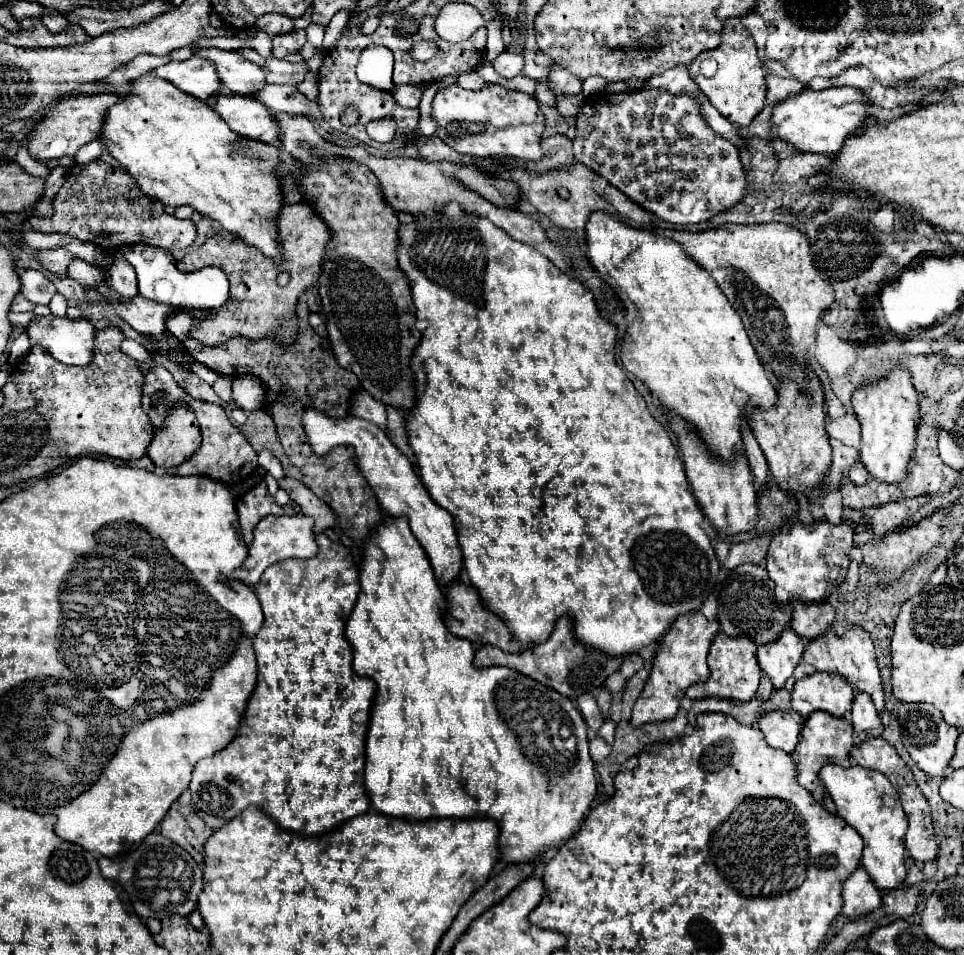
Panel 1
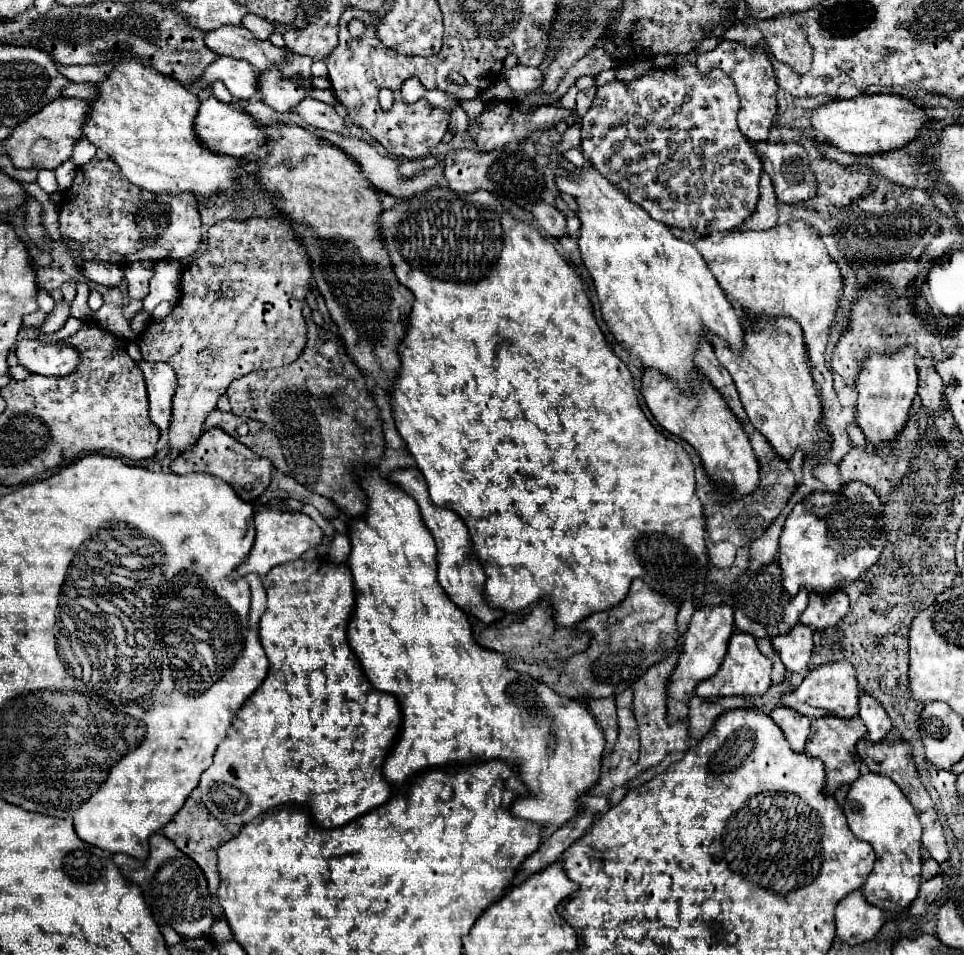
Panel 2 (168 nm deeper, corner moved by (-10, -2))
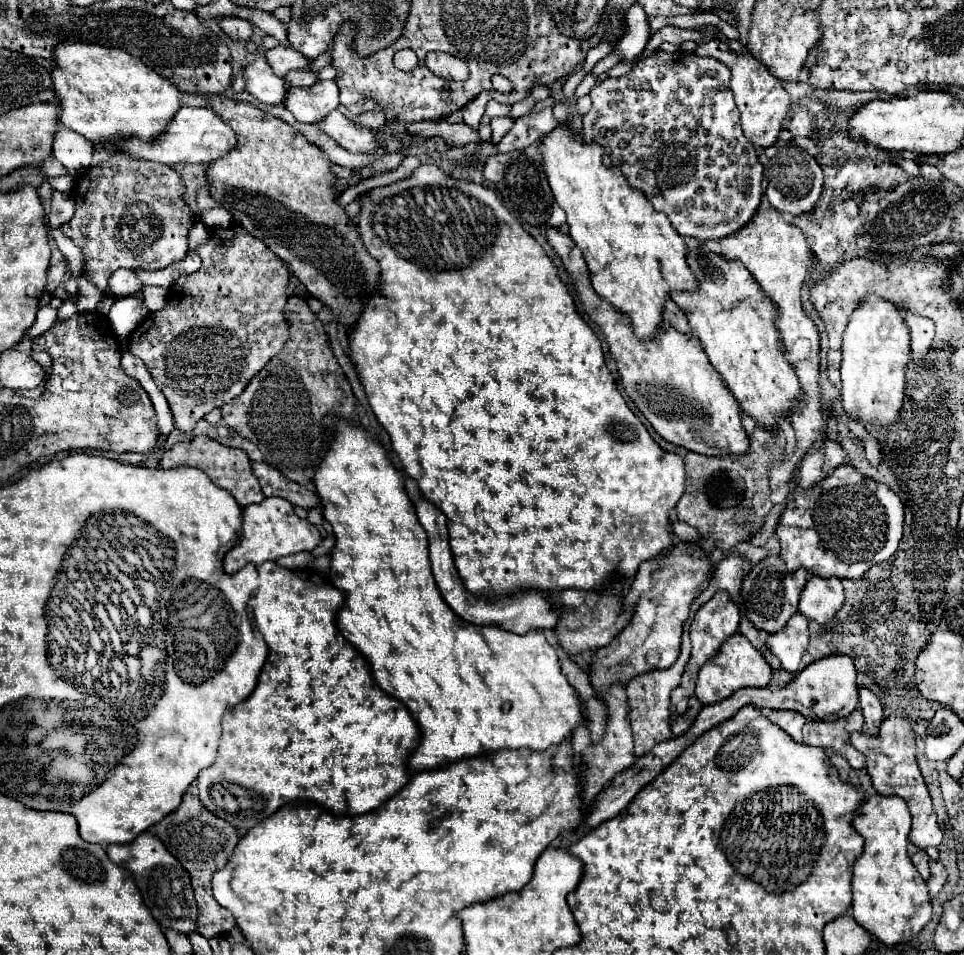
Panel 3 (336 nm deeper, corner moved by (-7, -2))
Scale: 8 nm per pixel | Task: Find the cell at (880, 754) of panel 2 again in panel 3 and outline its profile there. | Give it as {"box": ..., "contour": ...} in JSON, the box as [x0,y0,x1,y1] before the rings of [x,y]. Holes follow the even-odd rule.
{"box":[851,714,943,850],"contour":[[[891,714],[883,720],[877,736],[869,736],[865,732],[853,732],[851,744],[855,750],[865,754],[865,758],[867,758],[865,768],[873,780],[875,790],[883,796],[893,794],[907,802],[911,818],[913,818],[909,840],[921,850],[925,850],[927,846],[939,846],[943,840],[943,830],[937,824],[937,814],[931,806],[931,796],[927,792],[927,786],[925,786],[919,766],[915,762],[915,734],[909,726],[909,722],[905,718],[901,718],[899,714]]]}

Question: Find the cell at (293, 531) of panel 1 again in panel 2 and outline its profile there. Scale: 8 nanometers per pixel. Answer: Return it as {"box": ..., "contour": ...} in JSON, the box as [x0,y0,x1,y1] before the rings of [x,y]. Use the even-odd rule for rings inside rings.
{"box":[238,506,324,578],"contour":[[[256,506],[254,508],[254,524],[256,524],[256,540],[252,546],[252,552],[248,556],[248,560],[238,568],[240,576],[246,574],[256,574],[260,578],[264,578],[274,566],[284,564],[284,562],[292,562],[302,558],[304,552],[308,552],[310,548],[316,548],[324,534],[318,528],[318,524],[300,512],[282,512],[282,510],[272,510],[266,506]]]}

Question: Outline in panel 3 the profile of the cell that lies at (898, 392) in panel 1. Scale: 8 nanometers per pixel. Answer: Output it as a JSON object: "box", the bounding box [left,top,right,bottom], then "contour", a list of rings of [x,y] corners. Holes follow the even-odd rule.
{"box":[841,296,909,424],"contour":[[[879,296],[861,300],[847,322],[841,346],[841,398],[847,414],[867,422],[893,424],[903,402],[909,356],[909,328],[901,312]]]}

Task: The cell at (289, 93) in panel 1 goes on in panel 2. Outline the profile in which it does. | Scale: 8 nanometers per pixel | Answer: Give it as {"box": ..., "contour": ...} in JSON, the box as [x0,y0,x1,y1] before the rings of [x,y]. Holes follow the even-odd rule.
{"box":[294,98,348,134],"contour":[[[306,98],[306,100],[302,100],[302,104],[298,104],[298,108],[294,112],[314,128],[322,128],[322,130],[330,130],[330,132],[338,132],[338,134],[348,132],[344,118],[340,118],[332,106],[320,102],[320,100]]]}

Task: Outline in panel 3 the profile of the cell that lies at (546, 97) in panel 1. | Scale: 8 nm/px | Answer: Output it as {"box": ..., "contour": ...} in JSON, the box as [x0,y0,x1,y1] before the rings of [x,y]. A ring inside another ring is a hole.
{"box":[539,126,697,338],"contour":[[[571,126],[553,128],[541,138],[539,150],[543,156],[547,182],[557,204],[567,214],[571,238],[583,252],[595,292],[607,302],[611,302],[619,312],[631,318],[637,338],[653,338],[657,334],[657,328],[663,324],[663,302],[669,298],[669,294],[697,290],[697,280],[687,268],[687,246],[683,238],[675,232],[667,216],[663,216],[663,212],[657,212],[651,206],[643,192],[631,188],[631,184],[617,166],[607,166],[603,162],[603,156],[609,154],[607,148],[599,144],[585,144],[585,140]]]}

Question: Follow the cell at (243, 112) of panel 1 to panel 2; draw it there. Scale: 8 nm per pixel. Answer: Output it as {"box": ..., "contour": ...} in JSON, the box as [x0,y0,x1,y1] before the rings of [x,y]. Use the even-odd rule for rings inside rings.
{"box":[194,96,266,156],"contour":[[[212,96],[202,100],[194,126],[196,126],[196,134],[202,140],[202,144],[214,152],[220,152],[220,154],[248,156],[256,148],[266,144],[266,136],[264,136],[262,128],[258,126],[258,122],[248,112],[242,112],[240,108],[236,108],[232,104],[224,104]]]}

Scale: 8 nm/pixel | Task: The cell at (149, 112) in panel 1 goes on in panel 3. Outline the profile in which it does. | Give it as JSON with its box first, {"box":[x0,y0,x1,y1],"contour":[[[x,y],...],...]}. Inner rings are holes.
{"box":[53,40,181,142],"contour":[[[65,40],[53,48],[53,90],[59,98],[59,122],[89,142],[111,142],[117,134],[155,138],[181,108],[181,92],[121,48]]]}

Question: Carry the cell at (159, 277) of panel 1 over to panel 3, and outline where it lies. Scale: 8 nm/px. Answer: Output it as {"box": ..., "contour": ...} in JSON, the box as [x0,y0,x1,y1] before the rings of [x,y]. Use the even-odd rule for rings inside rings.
{"box":[107,296,149,338],"contour":[[[125,296],[125,298],[115,298],[107,318],[119,338],[127,338],[145,318],[149,310],[145,308],[143,300],[135,296]]]}

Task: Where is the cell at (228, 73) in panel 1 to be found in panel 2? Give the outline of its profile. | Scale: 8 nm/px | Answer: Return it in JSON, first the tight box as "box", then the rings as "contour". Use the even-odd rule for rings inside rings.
{"box":[256,70,308,112],"contour":[[[278,70],[262,72],[258,76],[256,98],[278,112],[288,112],[294,110],[302,98],[306,98],[306,84],[308,82],[296,84],[292,80],[286,80],[282,74],[278,74]]]}

